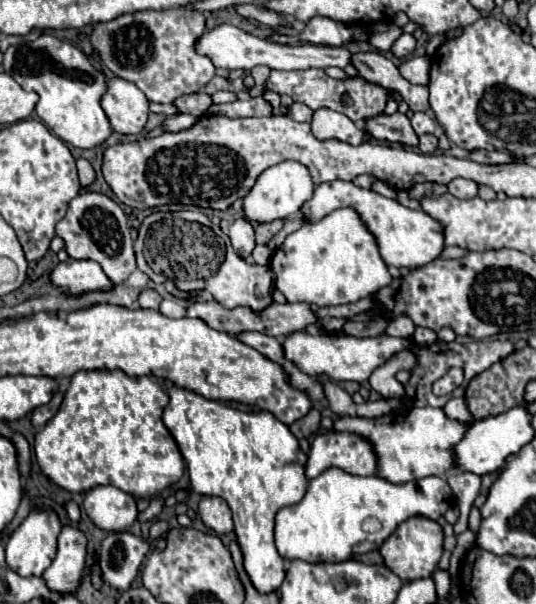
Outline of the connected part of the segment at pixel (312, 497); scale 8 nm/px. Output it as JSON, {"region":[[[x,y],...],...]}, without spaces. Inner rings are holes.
{"region":[[[326,469],[308,481],[306,495],[300,503],[282,507],[276,513],[274,543],[286,561],[344,561],[352,555],[380,549],[400,521],[406,521],[412,515],[424,515],[428,519],[442,517],[452,503],[450,491],[452,489],[444,477],[424,477],[406,485],[394,485],[378,475],[358,477],[344,473],[342,469]],[[368,517],[378,519],[382,529],[376,533],[366,533],[362,523]]]}

